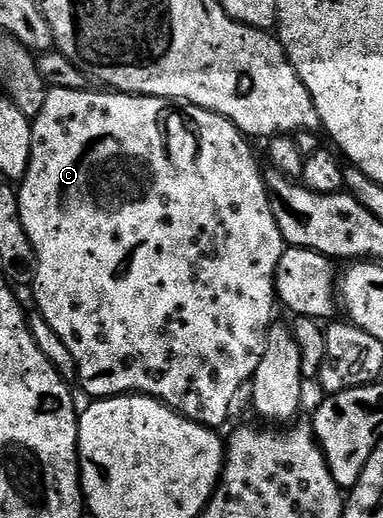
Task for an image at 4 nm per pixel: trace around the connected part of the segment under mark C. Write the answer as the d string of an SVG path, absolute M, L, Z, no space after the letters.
M70 88L49 89L45 96L45 103L42 110L38 112L36 118L32 119L32 151L30 152L30 164L26 176L21 178L18 183L18 193L20 196L20 215L22 224L26 228L26 236L30 236L30 244L36 262L36 283L32 290L36 293L35 309L62 336L66 348L70 348L70 356L74 356L76 365L75 381L80 382L80 386L89 395L89 399L115 398L118 394L146 394L150 398L156 398L160 402L165 402L172 410L177 410L183 418L194 420L203 426L220 428L220 425L228 418L228 413L232 410L232 401L236 398L236 393L240 389L247 387L252 381L254 372L258 368L258 360L262 360L262 352L266 352L266 336L268 329L272 327L274 315L272 309L277 309L278 299L276 297L276 269L278 260L282 260L286 243L278 224L274 220L274 212L270 208L268 193L264 187L264 175L262 166L256 163L256 158L252 155L249 139L240 133L239 128L230 120L215 114L213 110L203 110L197 106L187 104L174 104L170 98L145 98L143 96L133 96L119 92L100 92L95 94L95 89L71 90Z

